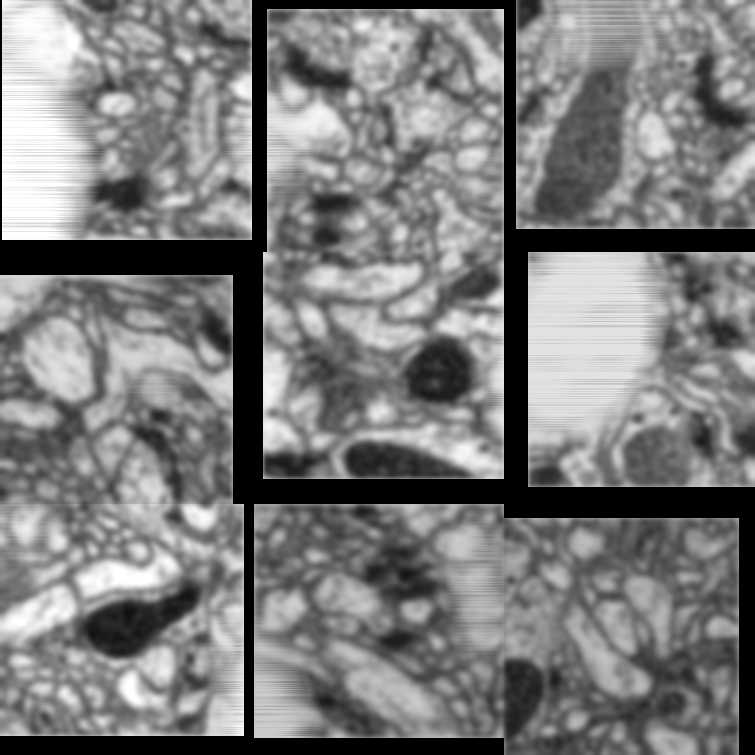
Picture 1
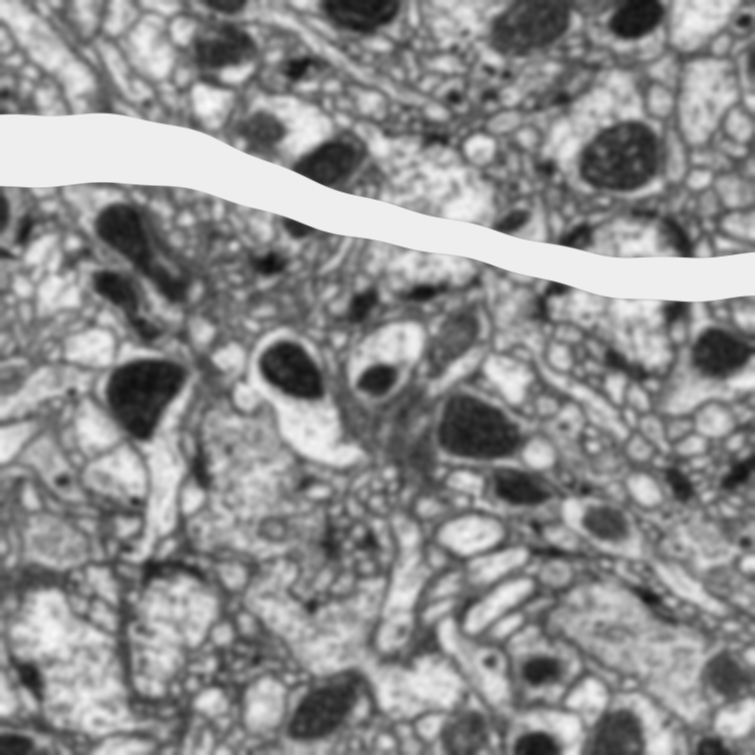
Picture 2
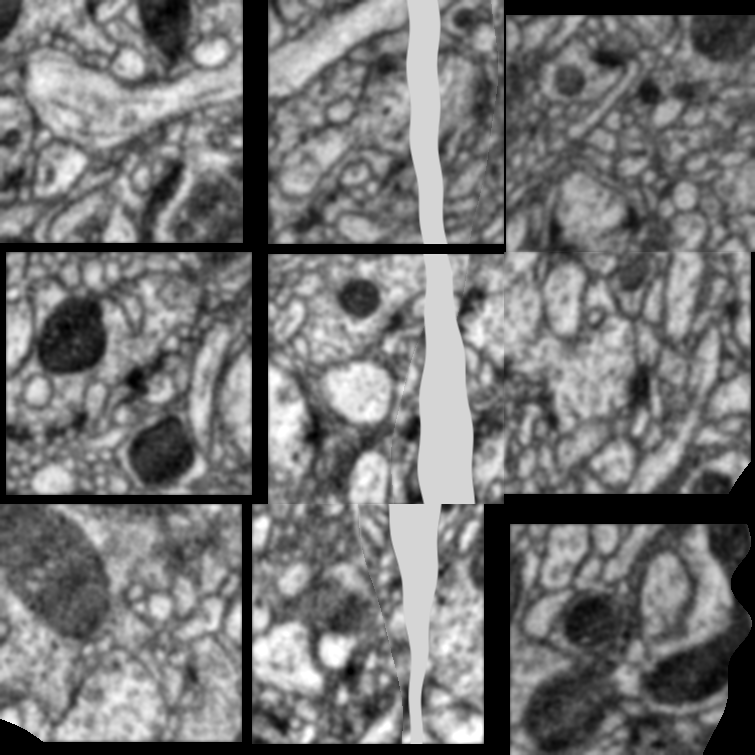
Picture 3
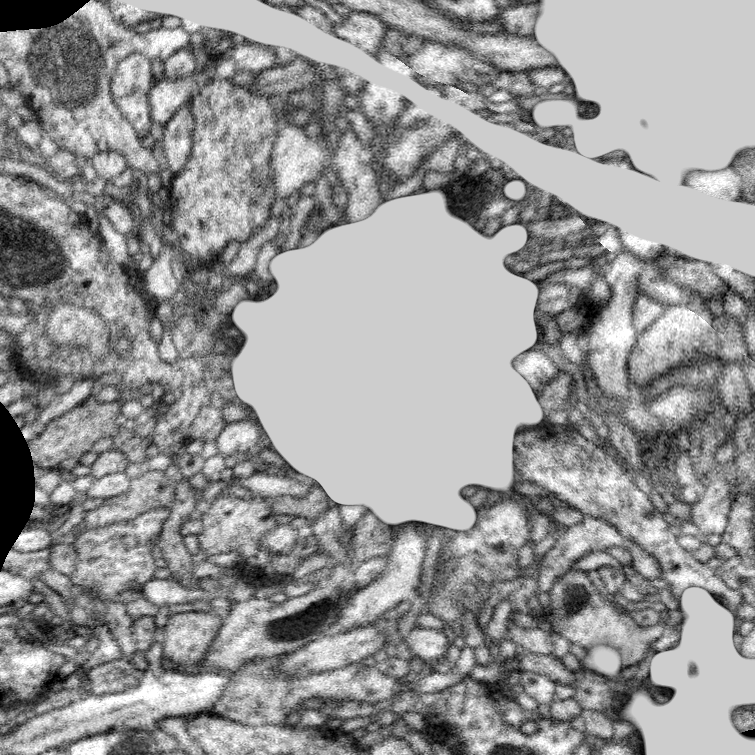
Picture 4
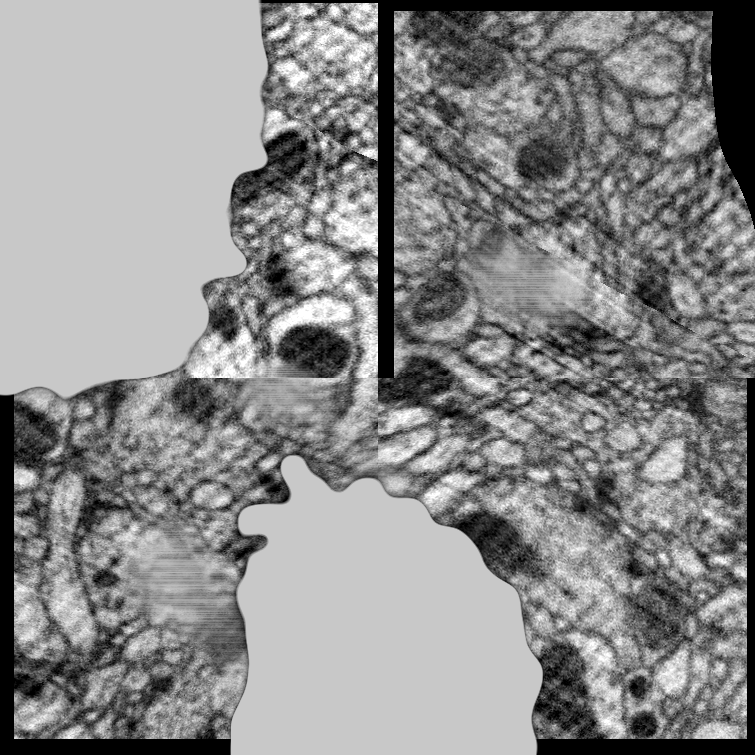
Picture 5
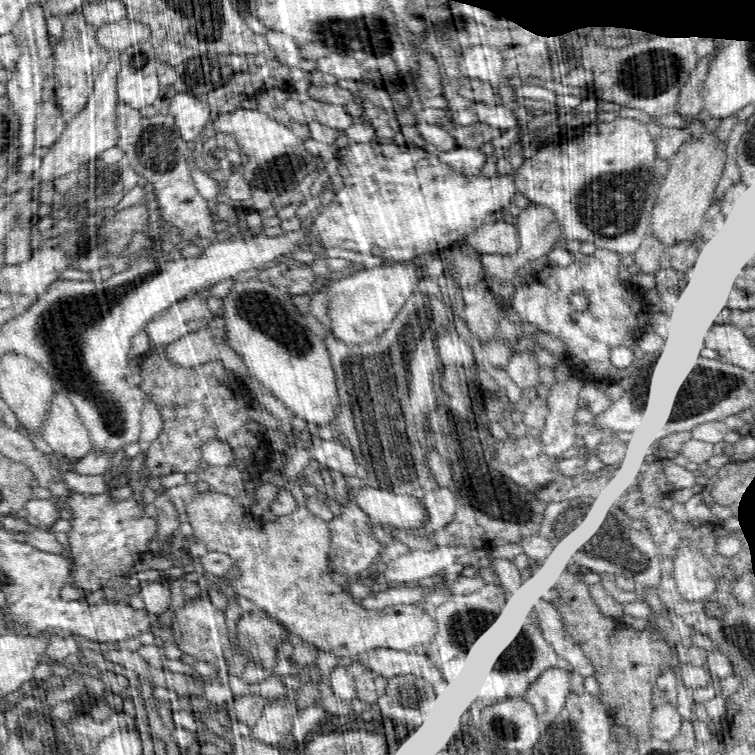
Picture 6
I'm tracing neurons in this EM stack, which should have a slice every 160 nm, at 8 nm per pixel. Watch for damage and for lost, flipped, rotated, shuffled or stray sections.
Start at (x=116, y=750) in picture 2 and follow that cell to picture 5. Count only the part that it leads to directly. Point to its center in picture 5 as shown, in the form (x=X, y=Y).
(x=138, y=647)

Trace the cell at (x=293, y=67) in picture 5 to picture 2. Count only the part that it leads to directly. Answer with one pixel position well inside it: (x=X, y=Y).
(x=373, y=106)

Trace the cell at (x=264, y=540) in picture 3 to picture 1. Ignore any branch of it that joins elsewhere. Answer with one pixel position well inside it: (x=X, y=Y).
(x=721, y=627)

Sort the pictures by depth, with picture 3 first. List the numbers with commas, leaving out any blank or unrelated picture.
3, 1, 4, 6, 2, 5

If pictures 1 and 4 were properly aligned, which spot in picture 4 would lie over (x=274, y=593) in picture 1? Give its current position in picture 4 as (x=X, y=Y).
(x=400, y=29)

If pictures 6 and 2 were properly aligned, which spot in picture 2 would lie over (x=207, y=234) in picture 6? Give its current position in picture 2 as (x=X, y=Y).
(x=236, y=282)

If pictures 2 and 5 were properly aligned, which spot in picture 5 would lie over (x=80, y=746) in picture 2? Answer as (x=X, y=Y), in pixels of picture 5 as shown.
(x=64, y=673)

